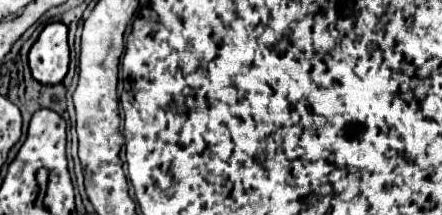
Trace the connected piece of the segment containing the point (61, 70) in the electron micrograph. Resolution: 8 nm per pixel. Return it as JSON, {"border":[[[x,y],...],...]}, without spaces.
{"border":[[[53,22],[43,28],[37,42],[29,50],[29,66],[33,78],[41,84],[59,84],[69,66],[69,44],[67,26]]]}

